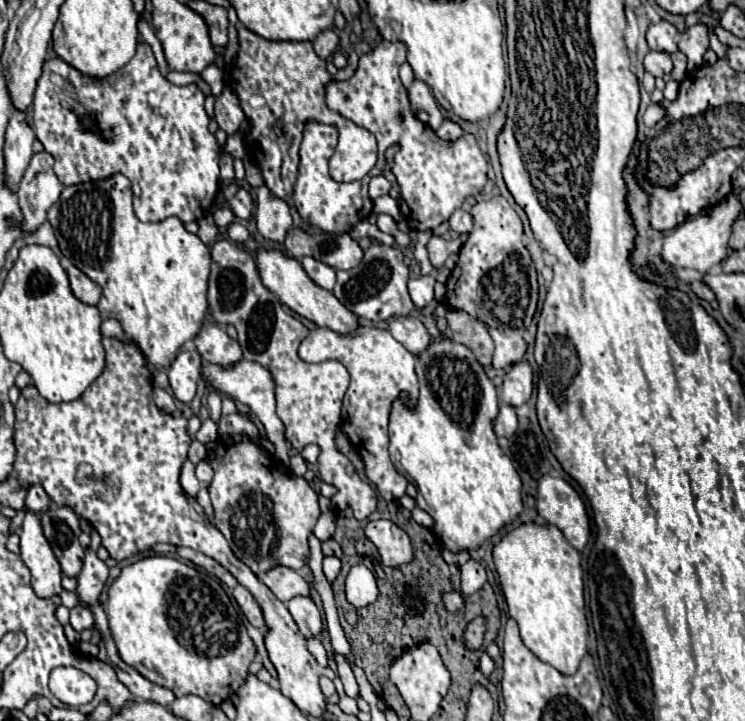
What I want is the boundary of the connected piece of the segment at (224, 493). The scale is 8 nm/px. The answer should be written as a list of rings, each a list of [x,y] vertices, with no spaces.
[[[244,433],[236,435],[234,441],[226,443],[224,451],[214,451],[210,455],[210,465],[214,469],[214,479],[208,491],[210,491],[210,499],[214,505],[216,527],[226,537],[234,555],[242,563],[246,563],[258,577],[276,565],[286,565],[296,571],[302,569],[310,557],[308,537],[312,535],[312,529],[320,517],[318,495],[308,485],[308,481],[304,477],[298,477],[290,471],[280,469],[274,463],[274,459],[262,453],[262,449],[254,441],[250,441],[250,437]]]

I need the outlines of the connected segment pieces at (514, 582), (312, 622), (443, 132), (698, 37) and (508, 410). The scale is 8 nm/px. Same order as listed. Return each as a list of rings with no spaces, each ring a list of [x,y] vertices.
[[[520,525],[494,547],[494,565],[524,645],[562,675],[574,675],[588,653],[588,621],[580,553],[550,525]]]
[[[294,597],[294,601],[290,601],[290,605],[286,605],[286,607],[288,607],[290,615],[294,617],[304,639],[312,639],[322,633],[322,629],[324,629],[322,615],[310,597]]]
[[[445,119],[441,124],[440,129],[437,129],[435,132],[440,139],[445,141],[455,141],[463,135],[460,126],[448,119]]]
[[[704,25],[688,27],[688,29],[680,35],[678,49],[688,57],[688,71],[700,67],[700,65],[704,63],[704,61],[702,61],[702,55],[704,55],[706,49],[708,49],[708,29],[706,29]]]
[[[500,403],[500,413],[494,421],[494,431],[498,437],[512,437],[518,429],[518,419],[516,419],[516,413],[514,413],[514,407],[506,405],[506,403]]]

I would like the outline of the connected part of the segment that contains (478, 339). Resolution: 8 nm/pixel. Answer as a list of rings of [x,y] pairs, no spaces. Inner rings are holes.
[[[450,309],[446,313],[446,319],[448,319],[452,341],[468,347],[476,357],[476,361],[482,367],[488,367],[494,353],[494,343],[490,339],[486,325],[482,325],[482,321],[478,321],[476,317],[470,317],[468,313],[462,313],[456,309]]]

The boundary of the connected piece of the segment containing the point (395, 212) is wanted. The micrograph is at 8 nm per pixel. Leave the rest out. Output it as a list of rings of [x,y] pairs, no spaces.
[[[390,195],[374,199],[374,213],[386,213],[386,215],[394,217],[396,221],[402,221],[402,215],[400,215],[400,209],[398,209],[398,201],[392,199]]]

